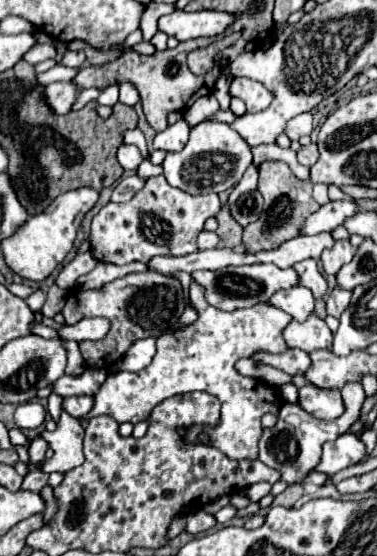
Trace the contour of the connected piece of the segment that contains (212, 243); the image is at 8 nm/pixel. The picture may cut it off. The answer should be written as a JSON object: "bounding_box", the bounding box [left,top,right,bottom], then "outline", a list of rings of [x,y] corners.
{"bounding_box":[198,232,218,250],"outline":[[[202,232],[198,236],[198,248],[200,250],[208,250],[208,248],[216,248],[218,246],[218,236],[214,232]]]}

